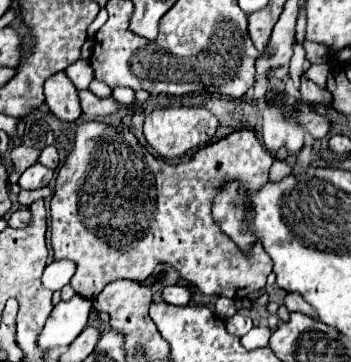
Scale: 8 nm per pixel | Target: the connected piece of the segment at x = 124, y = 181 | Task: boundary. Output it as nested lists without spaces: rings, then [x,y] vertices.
[[[94,121],[82,123],[76,131],[72,153],[58,169],[56,187],[50,201],[50,243],[54,259],[72,259],[78,265],[72,277],[72,289],[76,295],[86,299],[96,299],[108,283],[118,279],[142,283],[160,263],[172,265],[184,281],[196,285],[204,295],[224,295],[234,301],[250,297],[254,291],[260,291],[266,285],[266,277],[272,271],[272,261],[260,245],[252,249],[252,255],[244,255],[214,223],[210,209],[212,199],[224,181],[238,179],[246,195],[256,193],[268,181],[272,161],[274,157],[248,129],[234,131],[224,139],[198,149],[190,163],[178,163],[174,167],[166,161],[158,161],[148,153],[146,147],[126,135],[120,127],[108,127]]]

